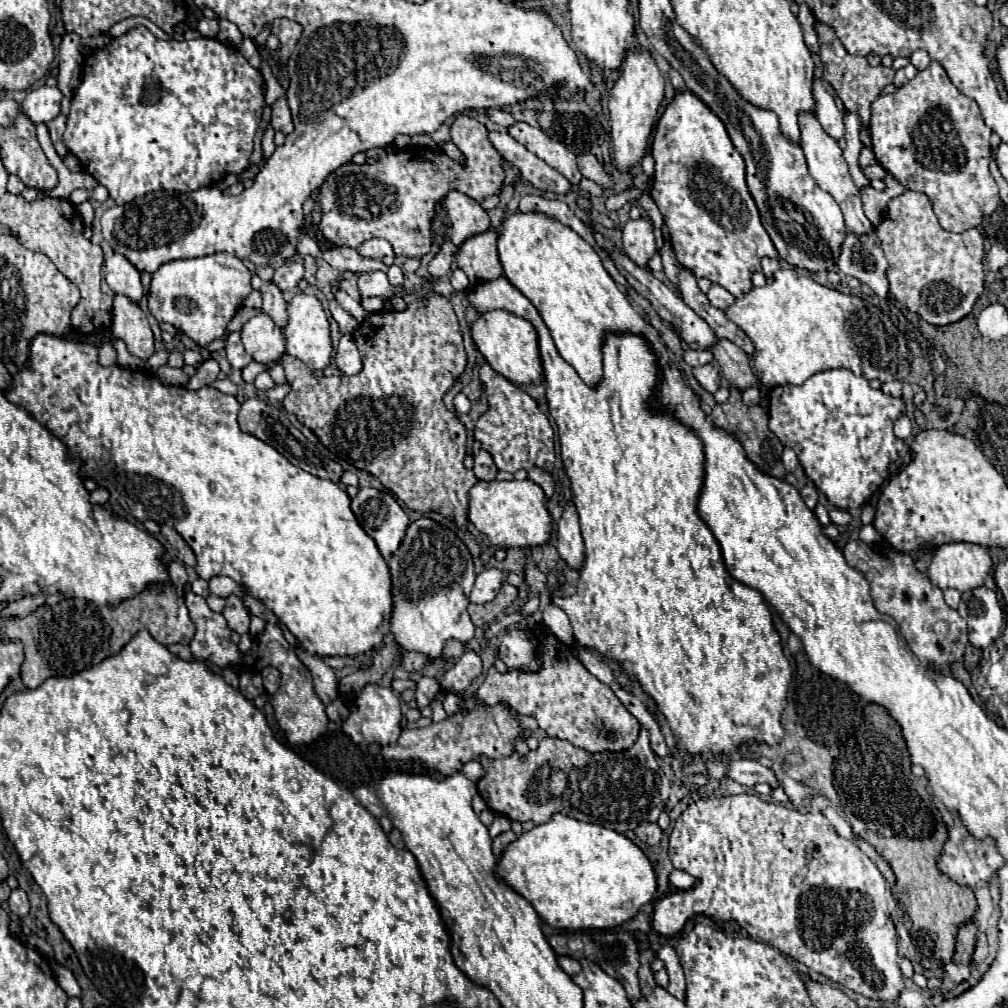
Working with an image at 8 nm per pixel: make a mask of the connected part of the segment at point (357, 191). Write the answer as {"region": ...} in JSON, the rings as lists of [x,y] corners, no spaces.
{"region":[[[457,115],[451,125],[451,141],[465,155],[465,161],[453,161],[439,151],[415,151],[405,157],[403,151],[389,153],[375,163],[339,167],[321,185],[323,219],[319,229],[333,245],[359,247],[363,241],[381,237],[387,239],[397,257],[423,257],[431,251],[431,223],[437,213],[437,203],[443,203],[449,191],[465,193],[481,203],[491,195],[499,195],[505,179],[505,159],[489,141],[489,131],[473,117]]]}

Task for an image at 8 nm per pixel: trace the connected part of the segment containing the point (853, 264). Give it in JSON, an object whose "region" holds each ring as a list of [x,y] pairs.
{"region":[[[875,231],[865,235],[849,233],[841,245],[837,265],[845,275],[851,275],[869,285],[879,297],[889,297],[889,261],[881,245],[877,245]]]}

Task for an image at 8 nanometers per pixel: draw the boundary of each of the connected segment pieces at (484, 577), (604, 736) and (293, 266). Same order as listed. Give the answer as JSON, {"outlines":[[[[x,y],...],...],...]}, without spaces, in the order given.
{"outlines":[[[[485,569],[477,575],[473,591],[471,591],[471,603],[489,603],[495,599],[499,587],[503,583],[503,573],[499,569]]],[[[531,623],[523,629],[531,631],[539,639],[537,657],[541,661],[541,669],[513,669],[507,673],[499,673],[495,667],[489,667],[483,685],[477,689],[477,697],[487,705],[507,701],[511,709],[515,709],[519,715],[535,717],[539,727],[549,737],[565,739],[571,745],[589,753],[615,753],[629,749],[637,741],[639,721],[623,707],[615,693],[595,675],[591,675],[575,657],[573,649],[561,643],[553,633],[549,633],[543,623]]],[[[289,261],[289,263],[283,263],[279,269],[275,269],[273,283],[281,291],[295,291],[301,277],[303,277],[303,265],[295,263],[295,261]]]]}

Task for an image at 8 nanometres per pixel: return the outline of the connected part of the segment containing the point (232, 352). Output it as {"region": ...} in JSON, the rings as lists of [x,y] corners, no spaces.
{"region":[[[237,331],[229,335],[227,345],[225,345],[225,351],[227,351],[227,361],[229,361],[231,367],[235,367],[235,369],[243,369],[243,367],[247,367],[247,365],[253,361],[253,357],[249,357],[249,353],[243,349],[241,337],[239,337]]]}

